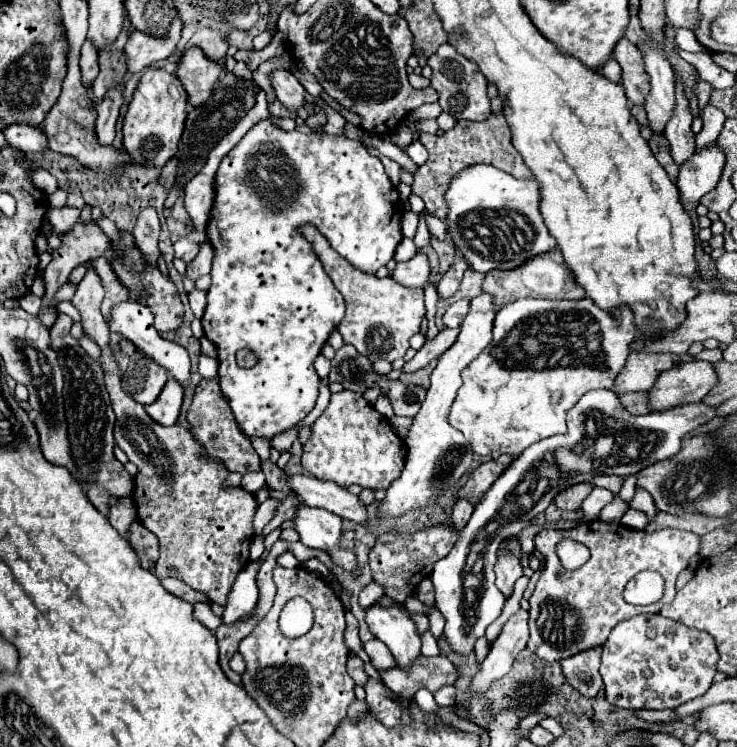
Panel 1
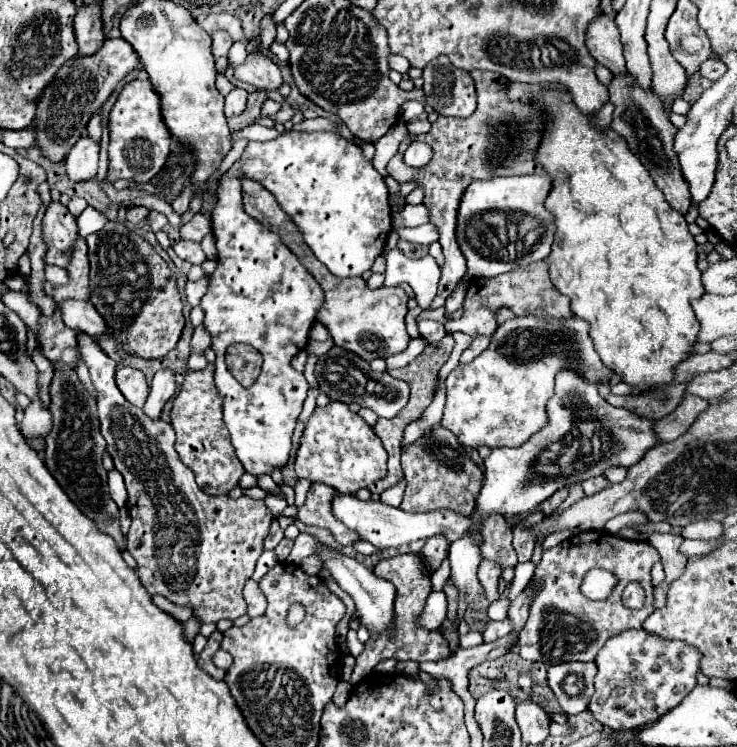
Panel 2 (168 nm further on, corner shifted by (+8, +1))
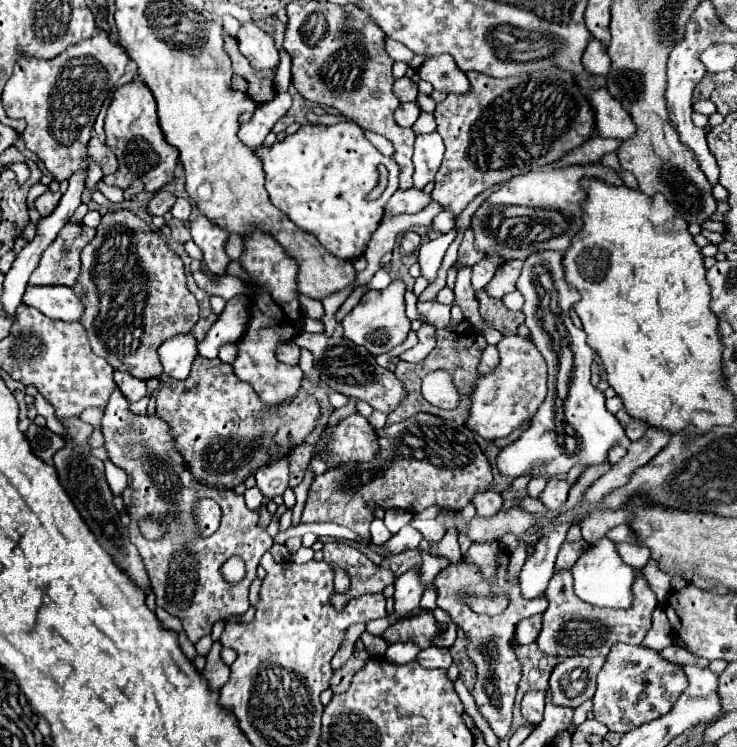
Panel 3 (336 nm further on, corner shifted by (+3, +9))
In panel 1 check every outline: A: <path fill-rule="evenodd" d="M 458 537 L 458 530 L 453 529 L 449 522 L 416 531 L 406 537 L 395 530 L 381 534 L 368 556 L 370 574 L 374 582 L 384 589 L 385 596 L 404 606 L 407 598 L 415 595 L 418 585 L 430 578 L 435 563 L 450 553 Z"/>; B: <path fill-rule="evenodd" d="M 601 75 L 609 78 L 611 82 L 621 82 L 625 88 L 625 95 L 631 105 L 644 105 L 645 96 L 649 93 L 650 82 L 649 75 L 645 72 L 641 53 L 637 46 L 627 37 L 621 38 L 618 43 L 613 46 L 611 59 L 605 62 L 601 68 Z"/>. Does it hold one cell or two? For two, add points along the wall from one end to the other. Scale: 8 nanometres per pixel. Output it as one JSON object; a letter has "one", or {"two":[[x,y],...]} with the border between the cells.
{"A":"one","B":{"two":[[612,55],[612,58],[621,69],[621,81]]}}

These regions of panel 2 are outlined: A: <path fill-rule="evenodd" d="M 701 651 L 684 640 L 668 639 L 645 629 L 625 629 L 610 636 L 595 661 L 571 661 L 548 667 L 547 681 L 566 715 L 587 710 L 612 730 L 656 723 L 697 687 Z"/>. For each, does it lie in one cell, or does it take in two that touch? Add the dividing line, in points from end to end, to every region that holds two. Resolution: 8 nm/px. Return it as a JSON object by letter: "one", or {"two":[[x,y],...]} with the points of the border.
{"A":{"two":[[594,661],[597,670],[593,676],[593,690],[588,707]]}}

